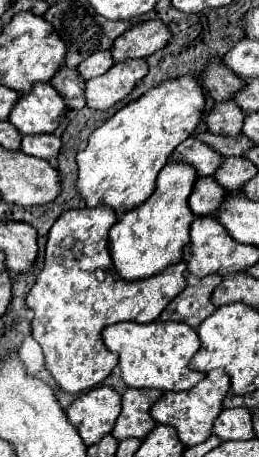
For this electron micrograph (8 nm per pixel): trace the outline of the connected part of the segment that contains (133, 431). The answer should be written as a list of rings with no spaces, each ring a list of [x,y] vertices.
[[[127,389],[123,393],[123,409],[117,417],[117,423],[111,435],[117,441],[129,439],[129,437],[143,439],[145,435],[149,435],[149,431],[157,425],[151,419],[149,409],[161,395],[163,391],[159,389]]]

